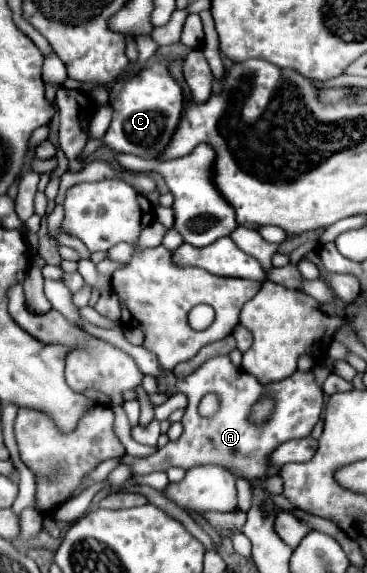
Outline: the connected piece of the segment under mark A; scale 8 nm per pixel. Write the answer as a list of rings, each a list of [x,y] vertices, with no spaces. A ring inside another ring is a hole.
[[[82,320],[82,328],[102,340],[112,342],[114,346],[122,348],[126,354],[130,354],[138,368],[144,374],[152,374],[166,382],[166,388],[170,394],[186,394],[188,396],[188,410],[184,412],[182,424],[184,434],[176,442],[168,442],[164,448],[158,448],[148,458],[134,458],[130,454],[124,454],[120,464],[126,464],[132,472],[132,476],[144,476],[152,472],[166,472],[172,466],[190,470],[200,464],[220,464],[228,468],[234,476],[248,476],[248,478],[262,478],[270,476],[270,452],[278,448],[282,442],[288,442],[292,438],[308,436],[314,428],[314,424],[320,418],[322,406],[324,406],[324,394],[320,386],[314,382],[314,376],[310,372],[294,372],[290,378],[272,382],[272,384],[260,384],[254,376],[246,374],[242,368],[236,368],[228,356],[214,356],[206,360],[200,368],[196,368],[190,376],[178,378],[174,372],[166,372],[160,364],[156,354],[146,350],[144,346],[134,346],[124,338],[122,326],[114,328],[100,328],[90,324],[88,320]],[[204,394],[216,394],[220,408],[212,418],[202,418],[198,414],[198,404]],[[272,398],[274,400],[274,412],[268,420],[254,424],[250,422],[252,406],[262,400]]]

